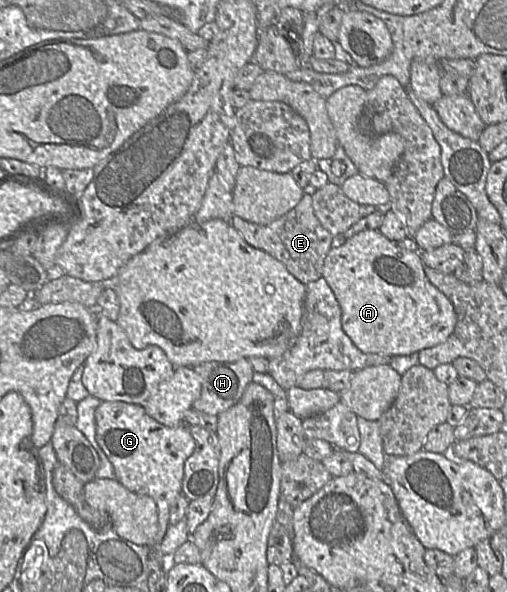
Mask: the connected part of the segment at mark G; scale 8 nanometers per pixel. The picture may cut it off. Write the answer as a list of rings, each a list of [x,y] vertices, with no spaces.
[[[102,402],[95,412],[96,440],[112,463],[116,477],[129,491],[152,497],[158,508],[159,530],[153,547],[150,547],[149,569],[164,570],[172,565],[171,556],[163,556],[159,545],[170,527],[170,509],[182,494],[182,480],[186,460],[195,450],[195,440],[185,424],[167,427],[152,417],[139,404]]]

